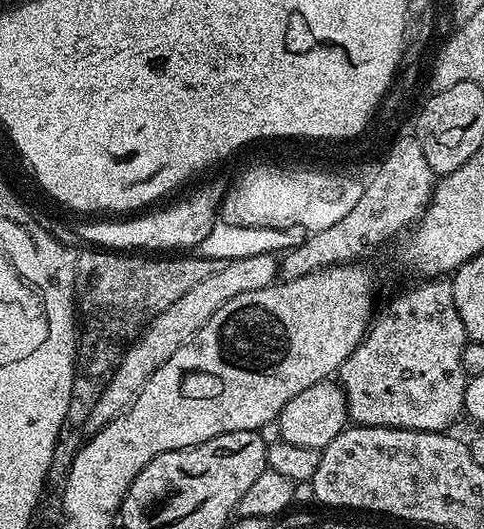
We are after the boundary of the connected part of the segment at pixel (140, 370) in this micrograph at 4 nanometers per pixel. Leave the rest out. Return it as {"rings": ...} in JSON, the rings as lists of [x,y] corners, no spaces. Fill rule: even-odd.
{"rings":[[[273,252],[250,255],[248,258],[236,258],[235,261],[226,262],[226,266],[221,271],[216,271],[216,275],[196,283],[196,287],[192,287],[192,291],[188,291],[188,295],[180,295],[180,299],[176,299],[176,303],[172,303],[162,313],[157,314],[141,330],[143,333],[135,339],[134,346],[127,353],[125,350],[121,354],[113,373],[102,385],[102,394],[100,399],[96,399],[96,407],[92,407],[88,419],[84,422],[85,428],[97,431],[104,428],[109,421],[122,416],[130,408],[130,404],[136,399],[136,395],[142,390],[144,383],[148,383],[150,376],[181,345],[188,344],[202,330],[204,323],[208,323],[212,319],[212,315],[218,313],[221,305],[226,305],[228,299],[232,299],[244,291],[260,291],[260,287],[275,284],[279,273],[280,261]]]}

